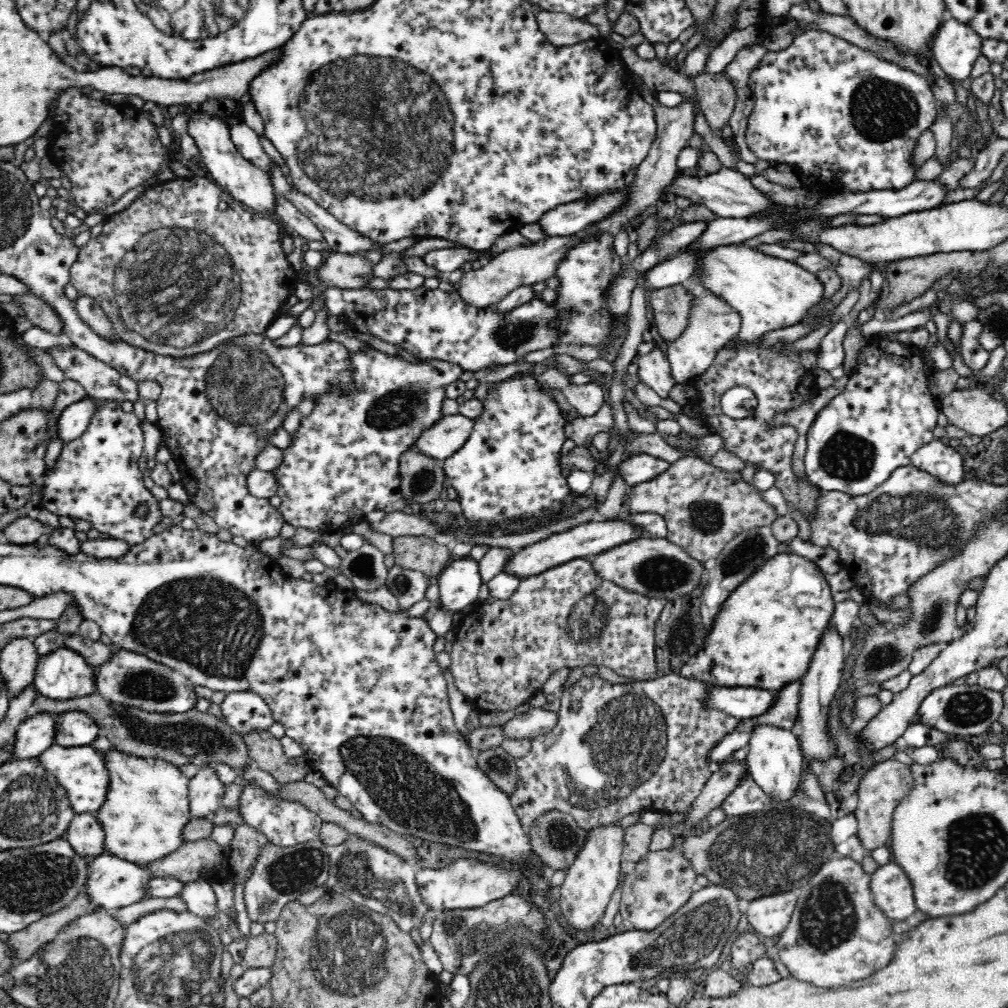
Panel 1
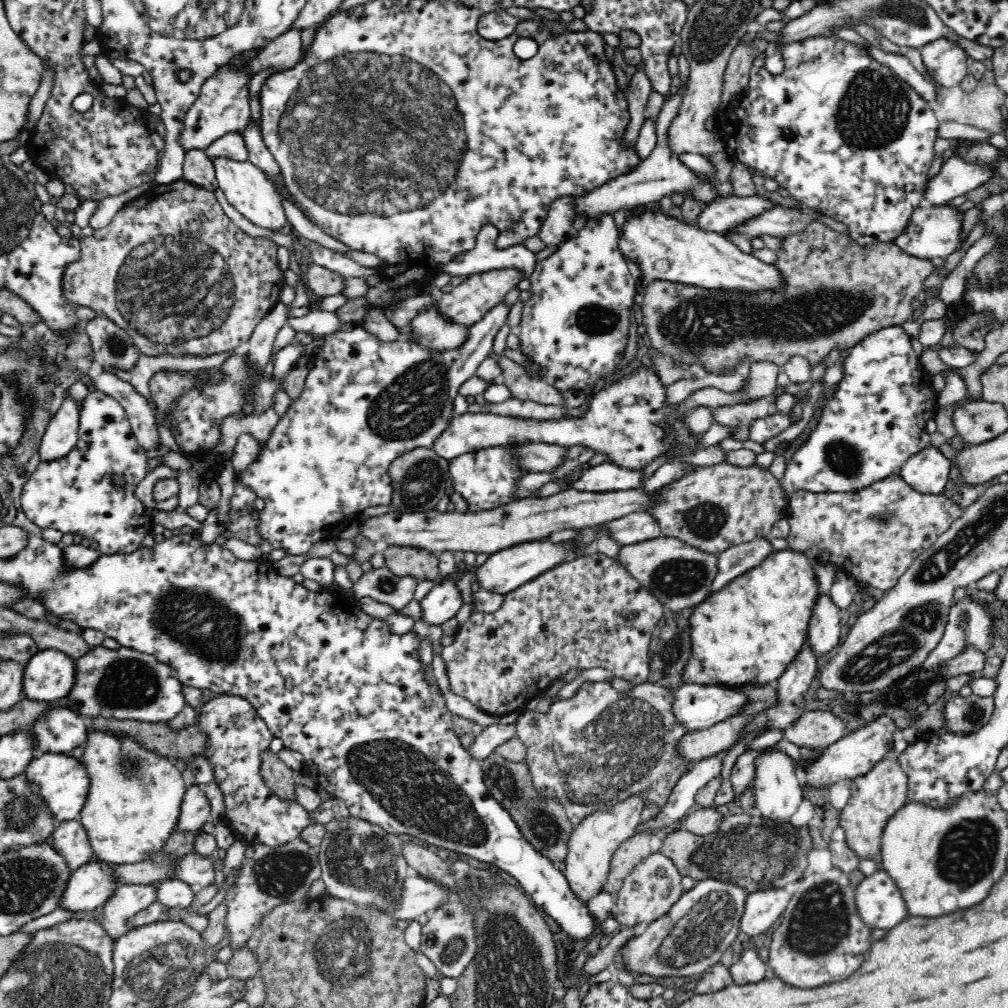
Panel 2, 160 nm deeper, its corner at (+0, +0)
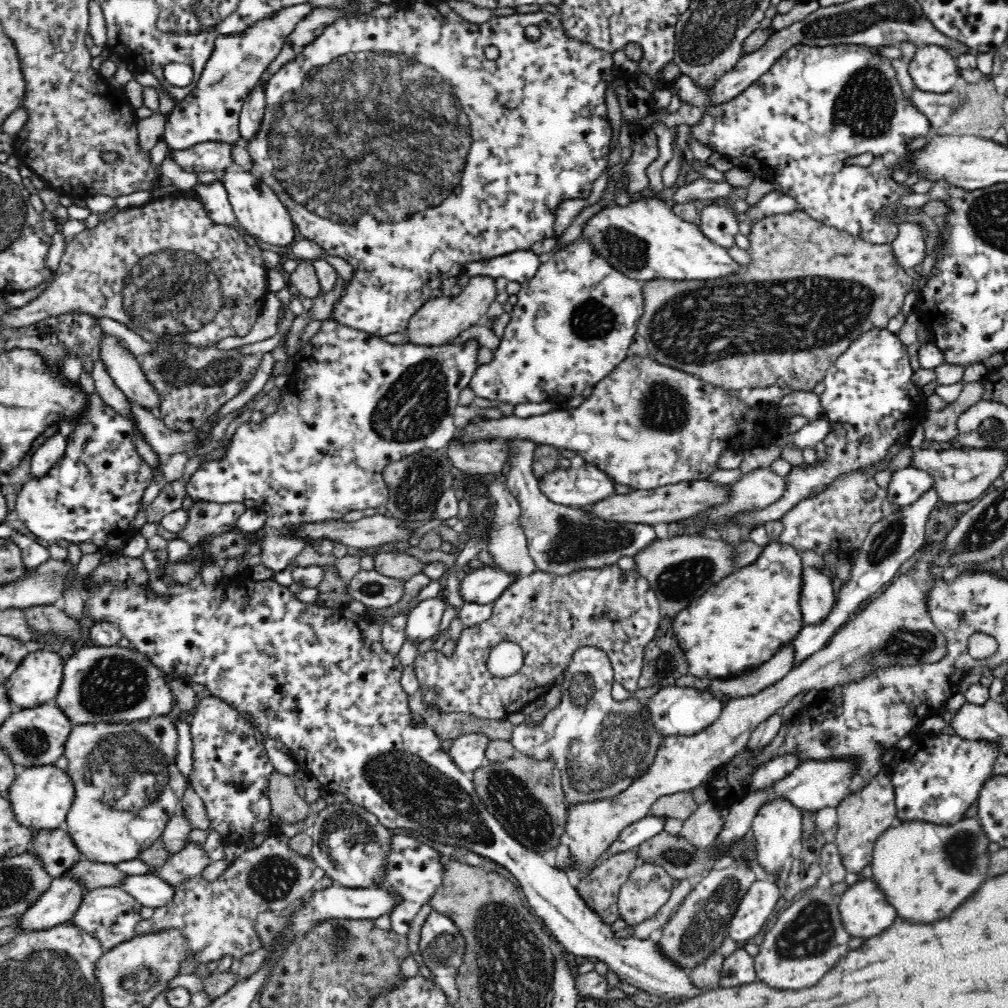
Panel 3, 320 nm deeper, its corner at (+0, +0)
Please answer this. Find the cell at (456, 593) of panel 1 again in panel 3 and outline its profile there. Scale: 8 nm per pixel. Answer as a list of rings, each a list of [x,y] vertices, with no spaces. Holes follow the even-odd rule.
[[[437,596],[424,600],[412,609],[404,628],[406,640],[420,644],[434,636],[438,632],[442,613],[447,605],[444,602],[445,600]]]

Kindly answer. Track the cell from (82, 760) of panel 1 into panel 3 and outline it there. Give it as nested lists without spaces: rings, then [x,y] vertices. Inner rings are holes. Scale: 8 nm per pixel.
[[[52,764],[18,770],[15,780],[4,795],[10,801],[16,821],[20,825],[38,832],[62,827],[66,812],[70,810],[70,804],[74,800],[74,792],[74,784],[67,774]]]

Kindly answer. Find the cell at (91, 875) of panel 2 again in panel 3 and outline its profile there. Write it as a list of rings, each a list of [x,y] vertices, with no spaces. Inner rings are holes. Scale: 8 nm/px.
[[[70,877],[53,878],[46,892],[40,894],[38,900],[14,924],[14,929],[20,929],[23,933],[50,930],[68,923],[78,910],[84,892]]]

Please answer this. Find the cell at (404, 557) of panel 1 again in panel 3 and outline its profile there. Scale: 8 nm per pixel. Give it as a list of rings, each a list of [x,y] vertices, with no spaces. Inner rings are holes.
[[[376,553],[374,559],[374,570],[376,572],[396,580],[410,580],[414,574],[422,572],[424,563],[418,558],[400,553]]]

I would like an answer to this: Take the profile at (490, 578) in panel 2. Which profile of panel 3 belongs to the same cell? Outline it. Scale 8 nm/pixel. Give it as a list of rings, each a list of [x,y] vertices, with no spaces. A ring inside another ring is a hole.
[[[485,566],[482,569],[473,569],[466,573],[458,584],[458,594],[463,603],[478,605],[493,603],[508,584],[516,578],[502,569]]]

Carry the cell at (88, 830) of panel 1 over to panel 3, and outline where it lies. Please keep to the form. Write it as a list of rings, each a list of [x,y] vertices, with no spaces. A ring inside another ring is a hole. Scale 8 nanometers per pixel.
[[[64,827],[36,832],[30,840],[28,853],[36,855],[44,871],[54,879],[62,877],[83,858]]]

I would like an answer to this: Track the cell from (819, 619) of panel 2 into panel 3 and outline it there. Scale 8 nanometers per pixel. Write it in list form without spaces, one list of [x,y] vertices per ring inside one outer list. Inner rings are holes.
[[[802,566],[800,610],[805,624],[814,625],[826,618],[834,606],[835,592],[832,579],[822,569]]]

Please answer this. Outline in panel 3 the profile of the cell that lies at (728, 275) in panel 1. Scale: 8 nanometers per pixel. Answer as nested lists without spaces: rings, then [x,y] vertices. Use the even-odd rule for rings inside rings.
[[[656,196],[641,198],[622,207],[616,203],[610,204],[590,217],[584,224],[578,240],[590,243],[592,248],[589,250],[594,252],[594,255],[600,255],[610,267],[614,267],[623,275],[636,281],[647,282],[658,278],[708,280],[708,278],[720,278],[720,276],[728,276],[728,274],[742,270],[741,264],[734,262],[725,248],[711,242],[702,234],[701,228],[697,224],[682,220],[677,214],[674,214],[672,204],[663,202]]]

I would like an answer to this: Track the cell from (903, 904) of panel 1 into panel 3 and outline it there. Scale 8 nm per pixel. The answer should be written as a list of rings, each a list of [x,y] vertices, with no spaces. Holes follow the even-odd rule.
[[[872,878],[856,881],[839,899],[842,925],[850,937],[868,940],[894,924],[897,918],[896,909],[886,901]]]

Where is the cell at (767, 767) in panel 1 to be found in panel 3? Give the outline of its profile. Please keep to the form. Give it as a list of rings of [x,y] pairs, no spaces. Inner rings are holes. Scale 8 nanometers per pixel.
[[[774,799],[762,805],[753,820],[751,829],[755,842],[756,862],[774,882],[777,882],[780,874],[784,872],[784,865],[792,852],[792,845],[801,838],[803,817],[804,812],[790,805],[790,801]]]

